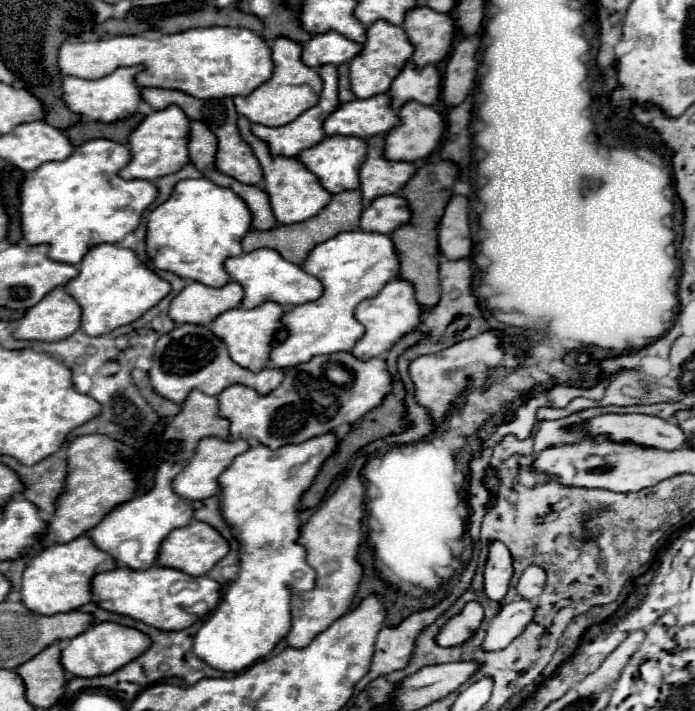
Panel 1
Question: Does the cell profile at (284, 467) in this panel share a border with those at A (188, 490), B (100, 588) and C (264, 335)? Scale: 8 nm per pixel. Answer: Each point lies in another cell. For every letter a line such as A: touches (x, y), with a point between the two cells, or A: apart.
A: touches (229, 466)
B: touches (220, 599)
C: apart

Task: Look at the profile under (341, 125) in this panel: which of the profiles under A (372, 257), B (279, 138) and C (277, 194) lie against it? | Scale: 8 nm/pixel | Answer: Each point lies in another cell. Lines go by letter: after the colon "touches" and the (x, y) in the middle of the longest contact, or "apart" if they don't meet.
A: apart
B: touches (327, 118)
C: apart

